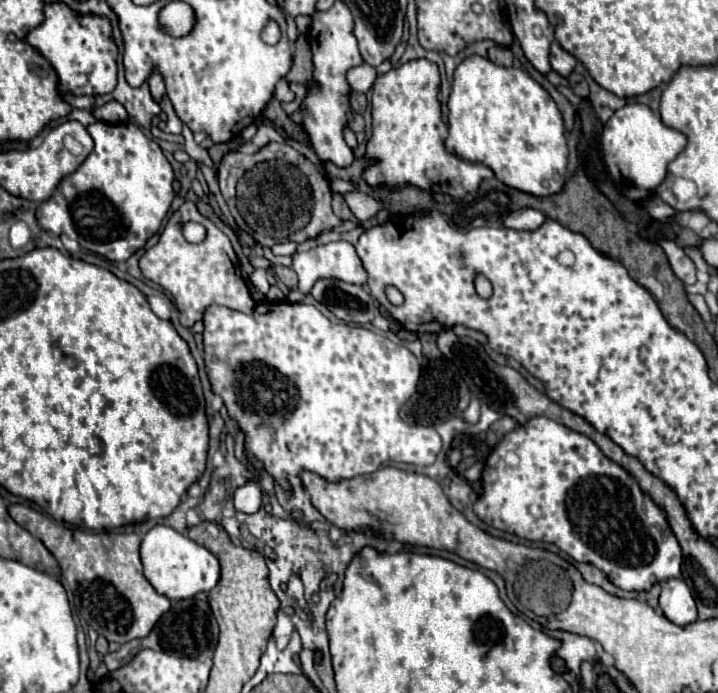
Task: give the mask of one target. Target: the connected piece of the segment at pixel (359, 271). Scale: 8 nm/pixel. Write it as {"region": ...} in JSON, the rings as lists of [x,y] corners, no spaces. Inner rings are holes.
{"region":[[[330,242],[310,248],[308,252],[296,252],[292,256],[292,268],[298,274],[298,290],[308,294],[316,280],[336,278],[350,284],[366,284],[366,270],[350,242]]]}

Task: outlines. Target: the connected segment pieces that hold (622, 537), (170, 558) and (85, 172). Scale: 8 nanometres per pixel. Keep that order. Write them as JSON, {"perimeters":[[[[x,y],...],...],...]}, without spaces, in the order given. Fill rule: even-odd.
{"perimeters":[[[[534,416],[526,424],[516,426],[494,446],[482,470],[482,494],[474,502],[474,514],[484,524],[502,532],[534,542],[554,542],[576,562],[588,562],[602,570],[606,578],[622,590],[650,590],[652,584],[680,578],[682,550],[666,526],[666,514],[662,514],[662,510],[642,494],[634,478],[630,478],[622,466],[610,462],[588,436],[546,416]],[[506,452],[518,454],[518,466],[512,468],[504,462]]],[[[158,524],[146,532],[140,546],[140,558],[146,580],[154,586],[154,590],[158,590],[158,594],[168,596],[170,600],[192,598],[198,592],[210,592],[220,578],[220,564],[212,552],[164,524]]],[[[94,122],[86,126],[88,134],[94,140],[94,150],[88,154],[84,164],[70,176],[66,176],[54,196],[40,204],[36,218],[44,230],[54,234],[66,234],[80,242],[84,250],[106,256],[108,260],[128,260],[136,250],[140,250],[150,236],[154,236],[174,200],[174,172],[170,162],[162,154],[160,146],[150,140],[136,124],[108,124]]]]}

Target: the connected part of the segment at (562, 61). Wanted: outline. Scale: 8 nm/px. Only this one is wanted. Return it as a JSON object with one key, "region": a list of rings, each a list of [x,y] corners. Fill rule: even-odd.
{"region":[[[554,42],[550,48],[550,64],[552,64],[554,72],[558,72],[560,76],[568,76],[576,66],[576,58],[572,54],[568,54],[566,50],[562,50],[562,46],[558,42]]]}

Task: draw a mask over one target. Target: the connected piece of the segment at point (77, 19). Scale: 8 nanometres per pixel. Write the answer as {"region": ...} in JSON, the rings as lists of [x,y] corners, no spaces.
{"region":[[[46,4],[44,8],[46,20],[34,28],[26,42],[30,42],[42,56],[50,60],[54,66],[58,78],[60,78],[60,90],[72,90],[74,94],[88,94],[88,96],[98,96],[98,94],[108,94],[116,86],[116,56],[118,48],[112,42],[112,32],[110,32],[110,22],[100,16],[76,16],[66,4]]]}

